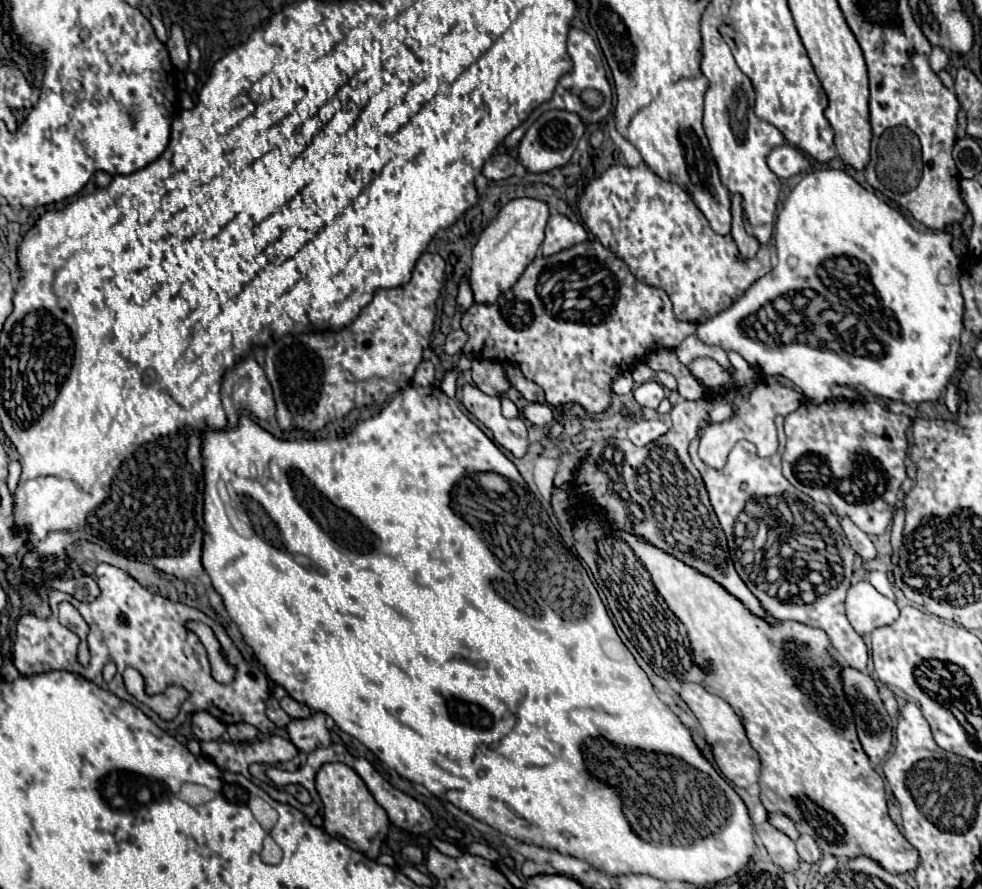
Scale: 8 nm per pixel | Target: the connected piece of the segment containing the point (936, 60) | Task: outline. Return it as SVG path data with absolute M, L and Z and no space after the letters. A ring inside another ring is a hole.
M933 47L933 51L931 51L931 67L933 67L933 71L937 73L937 71L941 71L941 69L945 69L947 67L947 63L949 63L949 57L945 55L945 51L941 49L941 47Z

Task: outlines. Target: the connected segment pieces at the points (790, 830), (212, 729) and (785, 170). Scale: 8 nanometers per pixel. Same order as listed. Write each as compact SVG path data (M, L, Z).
M771 813L771 815L769 815L769 821L771 821L771 825L775 825L775 829L779 829L779 831L787 833L793 841L797 841L799 831L795 829L793 821L791 821L787 815L783 815L783 813Z
M199 711L193 715L191 727L199 741L213 741L225 733L225 725L217 719L213 719L211 715L205 715L205 711Z
M779 145L771 151L769 159L767 159L771 171L781 177L781 179L789 179L801 171L805 171L809 167L807 157L793 145Z

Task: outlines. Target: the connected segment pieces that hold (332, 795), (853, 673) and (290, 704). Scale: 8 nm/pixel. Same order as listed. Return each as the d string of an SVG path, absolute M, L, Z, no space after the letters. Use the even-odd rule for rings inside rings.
M325 763L315 775L315 787L323 801L323 829L333 835L333 839L341 839L347 847L369 855L369 859L377 859L383 837L389 831L389 819L385 809L375 803L373 795L365 787L363 779L343 763ZM373 833L373 841L371 841Z
M845 665L841 669L841 681L843 681L843 693L845 693L847 701L853 707L857 735L859 735L859 741L863 745L863 751L867 753L869 761L873 765L877 765L877 763L881 763L885 759L887 751L891 749L891 741L893 741L893 721L891 721L891 717L887 715L887 711L883 707L883 701L879 697L879 691L877 691L875 681L865 671L859 671L859 669L853 669L853 667L847 667Z
M285 695L281 701L279 701L281 709L291 717L291 719L305 719L311 715L311 709L305 705L305 703L299 703L295 699L291 699L289 695Z

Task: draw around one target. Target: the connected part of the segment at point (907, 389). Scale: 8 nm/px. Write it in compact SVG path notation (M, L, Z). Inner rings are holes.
M839 169L813 171L813 173L805 175L805 177L793 187L789 199L785 201L783 209L779 211L779 217L777 217L777 223L775 223L775 245L777 245L777 259L779 259L779 261L777 261L777 265L773 267L773 271L767 273L767 275L763 275L757 283L753 283L753 287L749 287L749 291L745 291L745 295L741 295L741 299L735 301L731 307L727 307L725 311L717 313L717 315L711 317L711 319L707 319L705 323L699 323L695 333L697 333L697 337L699 337L703 343L707 343L707 345L717 345L717 347L721 347L721 349L725 349L725 351L729 351L729 349L731 349L731 351L737 351L747 363L757 365L759 371L761 371L763 375L781 375L781 377L793 381L795 387L799 387L799 389L803 391L803 395L805 395L807 399L815 401L815 403L823 403L823 401L831 399L831 385L847 385L847 387L853 387L853 389L863 387L863 389L867 389L867 391L871 391L871 393L875 393L875 395L879 395L879 397L887 397L887 399L893 399L893 401L903 401L903 403L907 403L907 405L921 403L921 401L935 401L935 399L941 395L943 387L951 381L951 375L959 369L959 335L961 335L961 331L963 331L963 297L961 297L961 289L959 287L962 260L953 253L951 241L953 241L953 237L951 237L951 233L947 233L947 231L927 231L927 233L915 231L915 229L903 219L903 215L901 215L897 209L891 209L891 207L889 207L885 201L881 201L875 193L863 189L863 187L861 187L853 177L849 177L845 171L839 171ZM943 267L949 269L949 271L953 273L953 279L951 279L951 283L947 283L947 285L939 283L939 279L937 279L937 275L939 275L939 271L941 271ZM819 269L825 269L825 273L821 275ZM803 289L813 289L815 293L819 293L821 297L825 297L829 303L841 303L841 309L847 309L849 313L853 313L855 317L859 317L859 323L865 325L865 333L861 333L861 337L855 339L855 337L849 337L847 331L843 331L843 335L841 335L841 339L839 339L841 343L835 341L835 345L831 345L831 341L829 341L829 353L825 353L825 341L821 341L821 339L815 339L815 341L811 341L811 343L797 343L797 341L793 341L793 343L775 343L775 341L765 343L765 341L761 341L757 335L747 335L747 333L745 333L743 321L745 321L749 315L755 315L763 305L771 303L773 299L777 299L777 297L781 297L781 295L787 295L789 291L803 291Z

